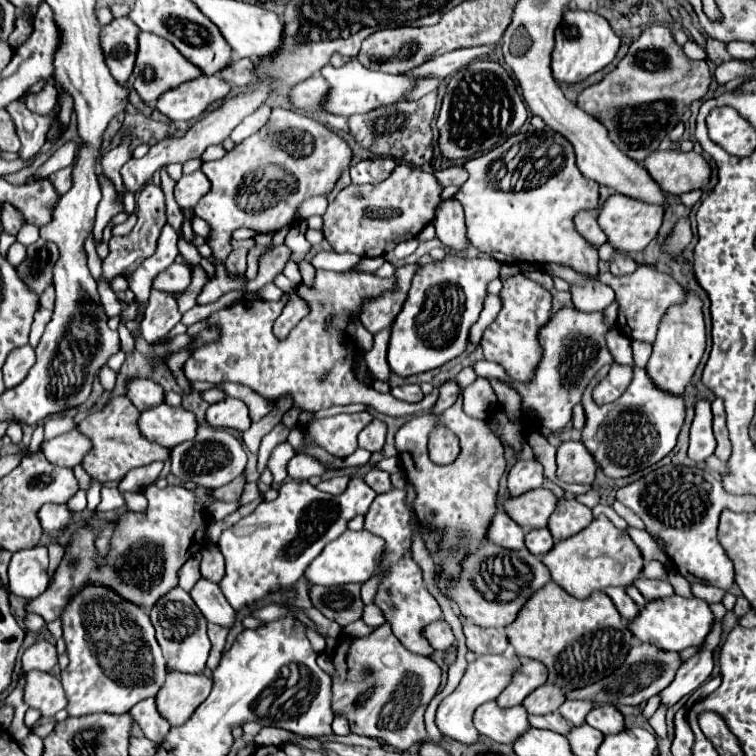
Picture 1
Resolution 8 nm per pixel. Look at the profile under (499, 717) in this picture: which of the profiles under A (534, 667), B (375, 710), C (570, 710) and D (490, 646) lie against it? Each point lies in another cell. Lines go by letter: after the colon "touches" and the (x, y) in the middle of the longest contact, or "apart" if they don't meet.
A: touches (507, 706)
B: apart
C: apart
D: apart

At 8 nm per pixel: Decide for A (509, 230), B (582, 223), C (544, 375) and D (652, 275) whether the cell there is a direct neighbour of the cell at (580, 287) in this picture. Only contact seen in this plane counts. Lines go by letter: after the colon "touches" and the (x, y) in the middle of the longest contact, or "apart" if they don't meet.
A: touches (570, 268)
B: apart
C: touches (586, 311)
D: touches (605, 285)

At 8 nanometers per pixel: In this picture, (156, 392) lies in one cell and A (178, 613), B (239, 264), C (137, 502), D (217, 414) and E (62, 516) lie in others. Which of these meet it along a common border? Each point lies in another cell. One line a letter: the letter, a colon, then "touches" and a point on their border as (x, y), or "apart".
A: apart
B: apart
C: apart
D: apart
E: apart

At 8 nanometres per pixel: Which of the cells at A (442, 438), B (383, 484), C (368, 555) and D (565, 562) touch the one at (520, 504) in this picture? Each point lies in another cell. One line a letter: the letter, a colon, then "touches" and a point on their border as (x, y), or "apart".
A: apart
B: apart
C: apart
D: apart

